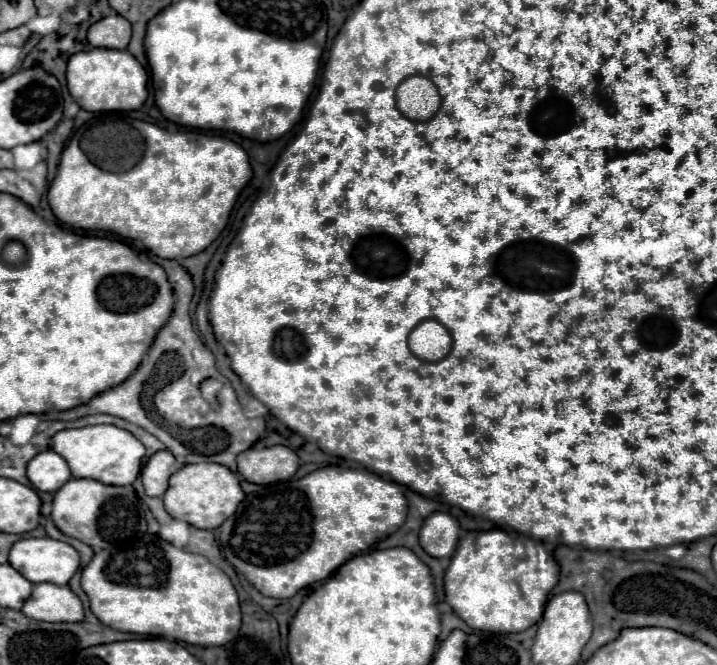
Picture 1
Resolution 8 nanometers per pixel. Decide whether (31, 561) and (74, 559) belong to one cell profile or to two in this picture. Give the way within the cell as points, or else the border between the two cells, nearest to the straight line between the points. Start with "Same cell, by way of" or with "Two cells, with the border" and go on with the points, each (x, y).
Same cell, by way of (52, 560)

